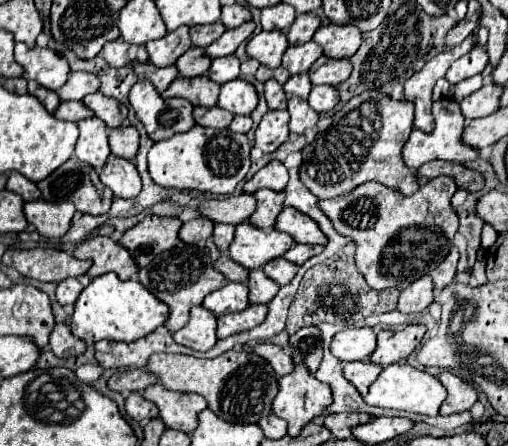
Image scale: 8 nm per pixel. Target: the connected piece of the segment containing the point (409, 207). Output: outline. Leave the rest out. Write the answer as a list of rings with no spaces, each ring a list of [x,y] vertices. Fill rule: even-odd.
[[[450,177],[430,179],[410,197],[380,183],[364,183],[348,195],[326,199],[318,205],[332,223],[334,217],[338,217],[338,233],[356,241],[356,265],[372,289],[404,289],[430,273],[452,249],[458,231],[458,215],[450,199],[456,189]],[[406,229],[410,229],[410,239],[398,239]]]

